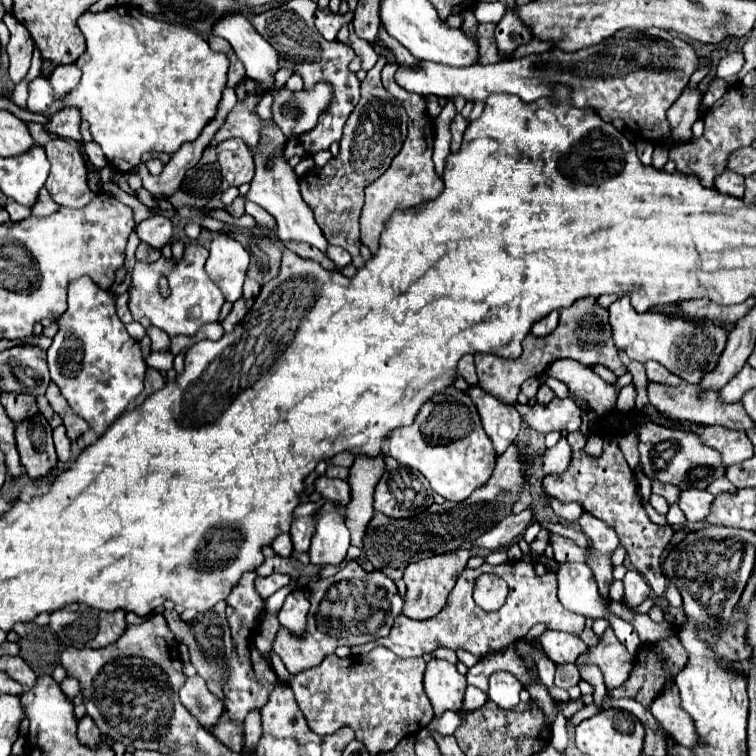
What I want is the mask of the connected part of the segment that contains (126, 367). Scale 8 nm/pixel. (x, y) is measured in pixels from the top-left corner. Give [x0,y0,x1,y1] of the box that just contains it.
[47,277,147,435]

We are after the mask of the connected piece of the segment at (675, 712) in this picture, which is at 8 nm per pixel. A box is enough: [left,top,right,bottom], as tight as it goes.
[651,683,697,747]

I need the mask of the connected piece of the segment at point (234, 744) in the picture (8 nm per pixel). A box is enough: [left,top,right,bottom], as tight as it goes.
[211,721,245,751]

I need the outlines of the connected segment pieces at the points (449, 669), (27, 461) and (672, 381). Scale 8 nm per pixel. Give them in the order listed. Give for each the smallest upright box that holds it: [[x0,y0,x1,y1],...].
[[423,659,467,717],[15,413,57,479],[645,361,681,385]]

